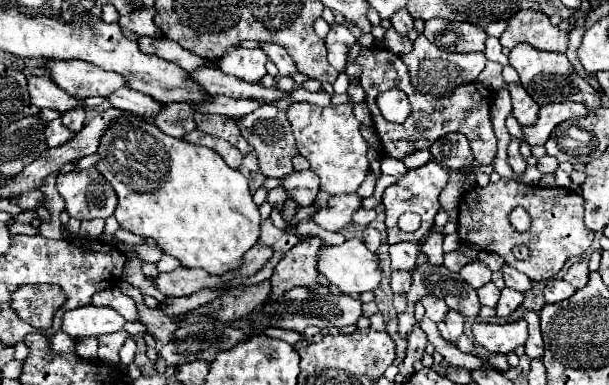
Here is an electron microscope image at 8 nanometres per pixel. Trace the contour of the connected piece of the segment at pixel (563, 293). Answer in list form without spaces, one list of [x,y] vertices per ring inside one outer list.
[[[551,279],[547,281],[545,289],[543,289],[543,295],[545,295],[545,303],[559,303],[559,301],[565,301],[569,299],[571,295],[575,293],[575,287],[567,281],[561,281],[561,279]]]

